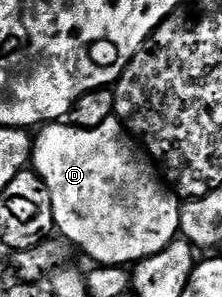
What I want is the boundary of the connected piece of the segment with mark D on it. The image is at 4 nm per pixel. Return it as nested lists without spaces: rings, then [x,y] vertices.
[[[112,117],[96,127],[72,127],[70,122],[56,121],[46,124],[39,133],[33,139],[33,170],[49,189],[55,231],[72,248],[79,250],[80,247],[89,258],[96,259],[96,264],[104,267],[126,268],[161,253],[175,242],[180,234],[180,196],[165,185],[156,164],[141,153],[120,119]]]

